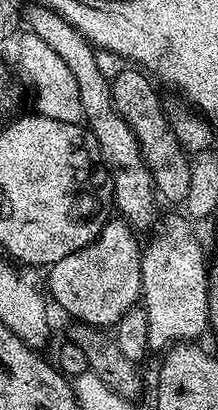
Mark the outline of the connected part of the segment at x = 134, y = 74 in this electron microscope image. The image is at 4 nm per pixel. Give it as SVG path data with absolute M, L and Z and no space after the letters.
M124 66L124 69L116 77L113 75L110 81L113 105L140 143L143 162L152 176L155 191L168 200L184 201L186 194L190 194L190 160L177 142L176 135L172 133L172 125L168 123L168 112L160 105L160 96L156 93L157 85L136 66Z

